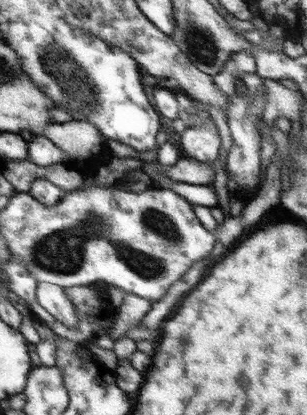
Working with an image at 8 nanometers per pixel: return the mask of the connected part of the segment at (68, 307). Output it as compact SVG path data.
M40 282L37 296L40 305L43 305L58 321L63 322L68 327L77 325L79 318L77 317L75 306L65 294L63 287Z

